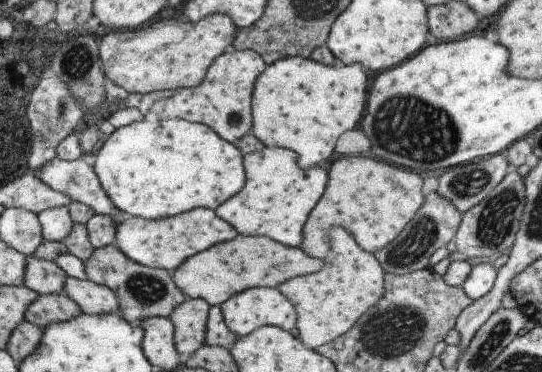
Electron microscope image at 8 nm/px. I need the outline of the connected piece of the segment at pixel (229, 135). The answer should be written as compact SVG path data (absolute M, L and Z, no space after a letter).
M252 49L225 50L208 65L204 78L195 87L168 89L142 95L137 109L147 120L184 118L188 122L206 124L226 142L236 142L251 130L251 90L255 78L266 66L262 57Z

